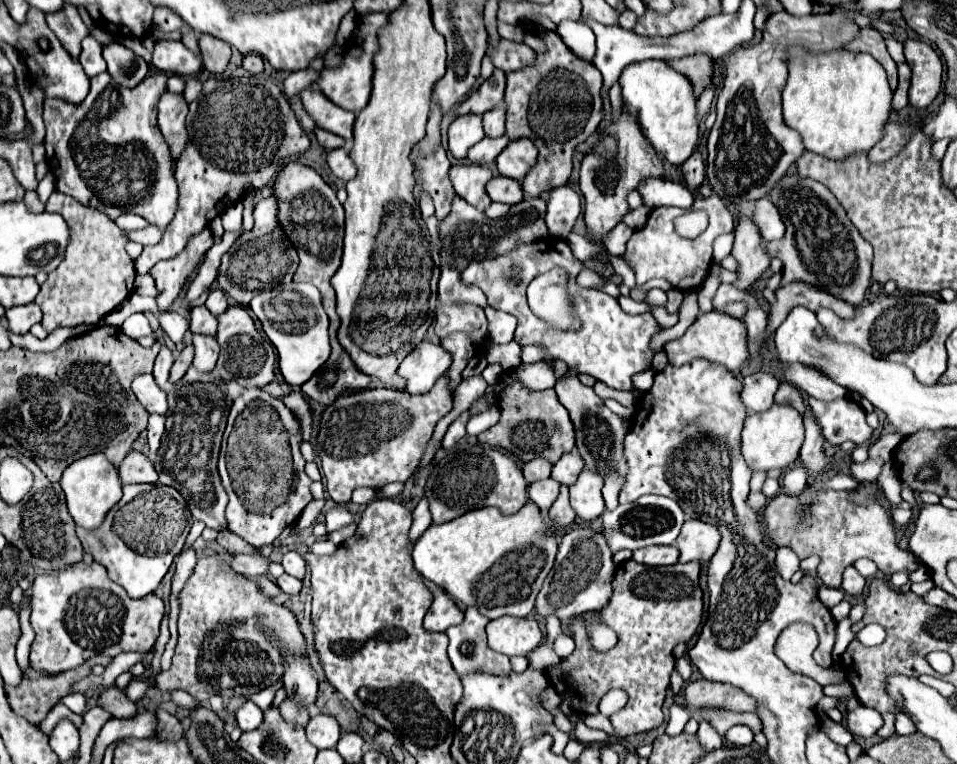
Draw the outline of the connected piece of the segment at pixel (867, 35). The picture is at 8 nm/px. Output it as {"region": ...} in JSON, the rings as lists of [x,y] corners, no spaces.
{"region":[[[866,27],[860,31],[860,35],[852,41],[852,43],[846,43],[844,49],[848,51],[860,51],[860,53],[868,53],[872,55],[882,67],[884,71],[888,73],[888,81],[890,81],[890,89],[894,91],[896,89],[896,83],[898,83],[898,71],[896,71],[896,63],[892,61],[892,57],[888,55],[886,51],[886,45],[884,45],[884,37],[880,31],[872,29],[872,27]]]}

